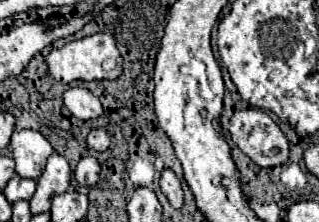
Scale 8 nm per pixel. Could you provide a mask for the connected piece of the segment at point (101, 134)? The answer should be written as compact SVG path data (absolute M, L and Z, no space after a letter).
M93 129L87 135L87 147L91 151L105 151L109 147L109 135L105 129Z

